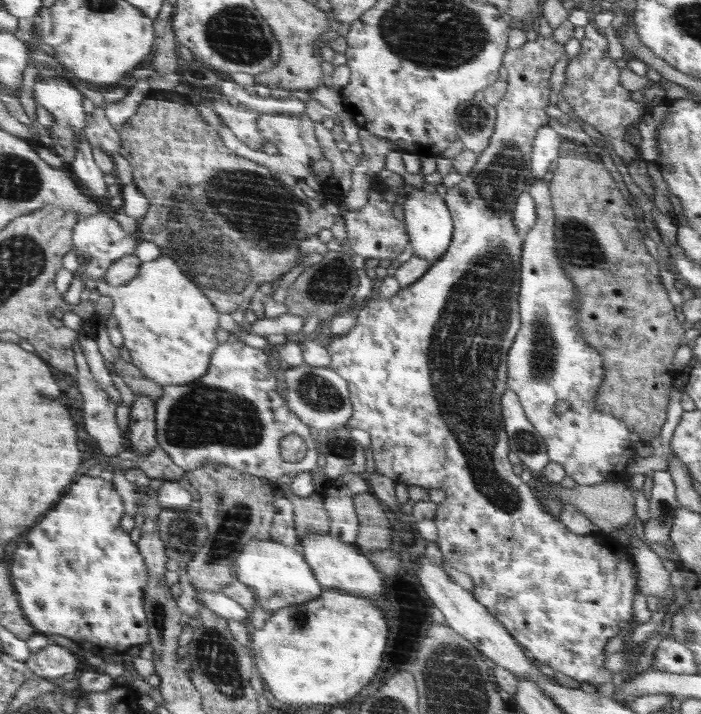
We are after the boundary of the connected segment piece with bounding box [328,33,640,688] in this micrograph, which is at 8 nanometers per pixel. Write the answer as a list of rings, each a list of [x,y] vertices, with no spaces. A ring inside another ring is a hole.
[[[538,36],[534,41],[526,41],[517,49],[510,49],[505,54],[504,68],[508,71],[507,91],[495,106],[497,119],[495,129],[492,133],[490,144],[478,155],[476,165],[472,167],[470,174],[462,179],[456,186],[446,188],[442,195],[449,213],[453,220],[452,244],[438,261],[434,261],[424,276],[410,286],[401,287],[396,295],[391,298],[380,296],[368,301],[366,306],[359,307],[357,323],[354,328],[346,334],[335,336],[328,344],[330,359],[333,369],[347,383],[353,413],[347,426],[350,429],[361,429],[366,431],[372,439],[371,447],[376,465],[376,471],[384,476],[394,479],[394,482],[407,485],[421,486],[426,489],[438,489],[446,493],[446,500],[438,504],[437,515],[433,518],[437,526],[437,539],[435,540],[446,565],[450,565],[458,572],[469,574],[474,582],[474,594],[478,602],[489,606],[489,610],[497,615],[509,629],[513,638],[516,638],[522,646],[530,650],[530,654],[539,662],[551,666],[560,674],[566,674],[578,682],[588,682],[595,687],[600,687],[606,682],[612,681],[613,673],[606,669],[606,646],[614,642],[620,630],[627,630],[630,622],[638,618],[638,610],[634,610],[634,602],[638,602],[638,573],[637,562],[634,560],[634,550],[623,546],[620,541],[612,541],[609,536],[600,532],[580,535],[564,526],[561,520],[552,514],[546,514],[544,506],[540,504],[539,498],[530,490],[530,486],[524,484],[519,476],[512,472],[512,466],[508,462],[508,432],[505,431],[500,412],[500,398],[506,392],[506,356],[509,348],[514,342],[514,336],[520,328],[518,318],[518,288],[520,288],[520,263],[523,252],[524,239],[517,230],[514,223],[514,212],[518,197],[524,192],[528,184],[530,174],[530,152],[533,152],[536,142],[536,132],[542,129],[542,124],[548,122],[548,116],[544,114],[544,108],[548,106],[551,88],[548,78],[552,74],[552,66],[558,62],[558,58],[564,54],[564,48],[554,42],[551,37]]]

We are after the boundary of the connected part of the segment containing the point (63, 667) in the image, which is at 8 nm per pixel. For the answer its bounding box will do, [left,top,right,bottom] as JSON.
[27,644,80,678]

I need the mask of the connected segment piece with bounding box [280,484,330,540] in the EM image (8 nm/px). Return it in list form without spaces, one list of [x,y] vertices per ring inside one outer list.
[[[289,484],[280,486],[284,497],[292,502],[295,531],[299,540],[307,534],[327,534],[329,532],[329,516],[324,510],[320,495],[313,494],[307,498],[294,495]]]

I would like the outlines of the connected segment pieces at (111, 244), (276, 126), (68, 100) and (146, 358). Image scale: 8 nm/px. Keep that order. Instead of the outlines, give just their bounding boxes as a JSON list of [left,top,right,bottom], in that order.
[[74,211,140,281],[246,113,324,179],[34,74,88,127],[100,255,218,388]]

